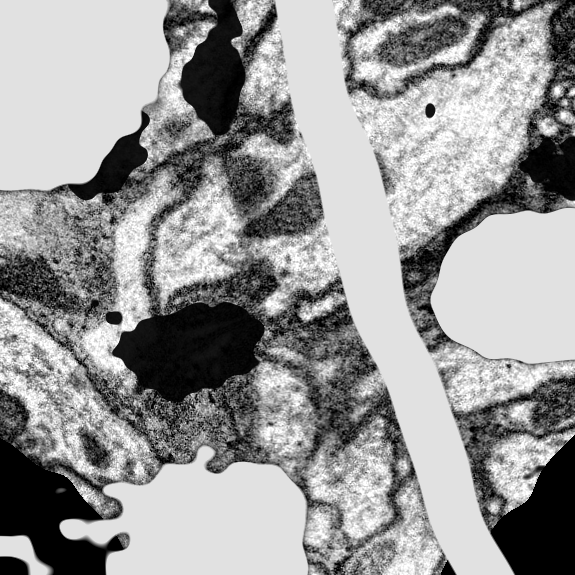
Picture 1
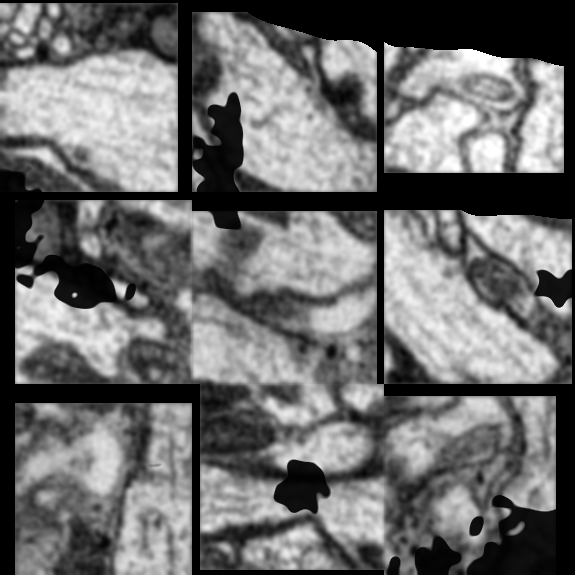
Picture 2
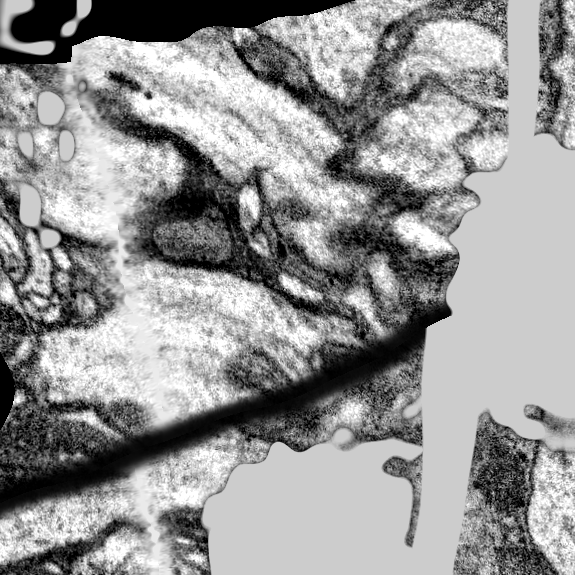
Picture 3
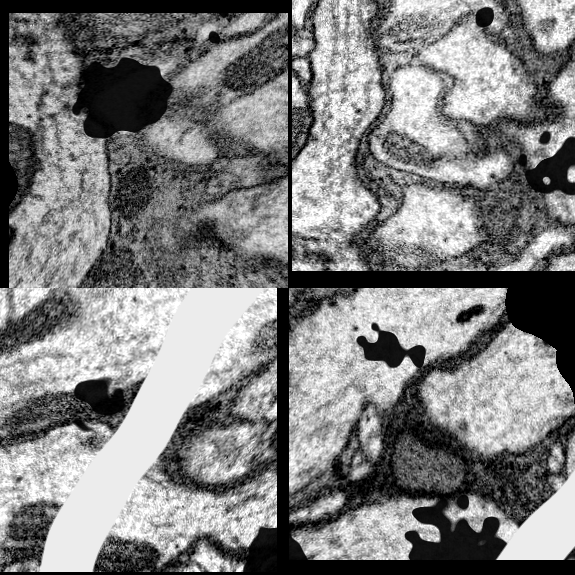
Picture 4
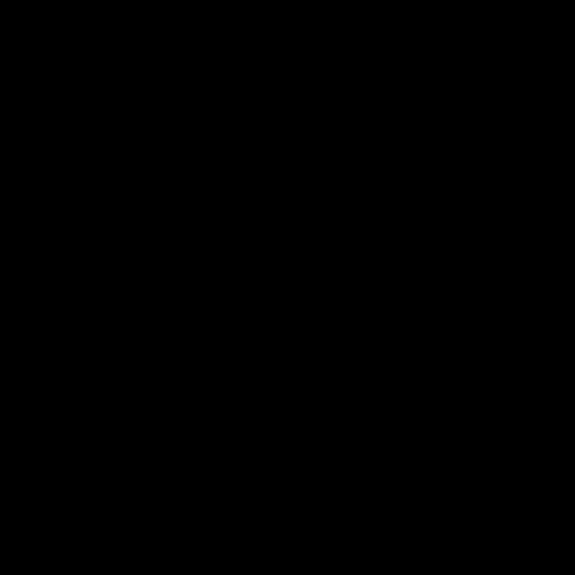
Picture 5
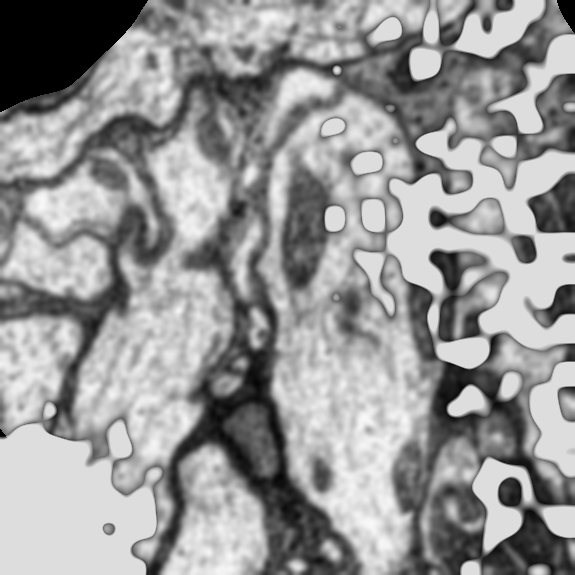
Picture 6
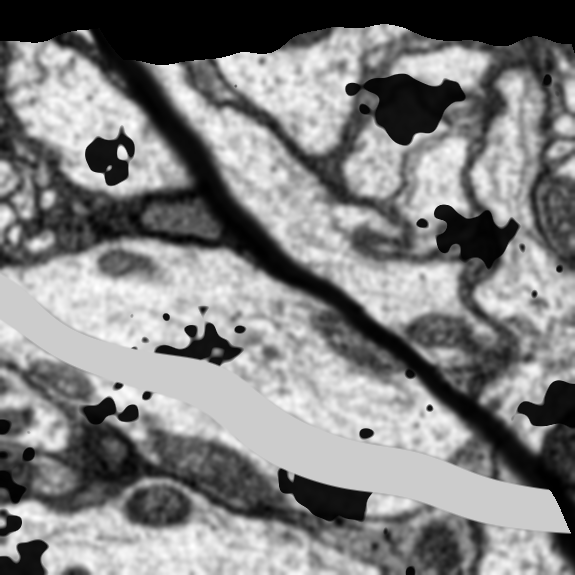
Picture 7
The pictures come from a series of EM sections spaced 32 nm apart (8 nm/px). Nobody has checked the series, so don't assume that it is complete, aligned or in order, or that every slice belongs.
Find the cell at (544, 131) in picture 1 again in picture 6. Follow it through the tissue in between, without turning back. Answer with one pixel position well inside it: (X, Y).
(329, 548)

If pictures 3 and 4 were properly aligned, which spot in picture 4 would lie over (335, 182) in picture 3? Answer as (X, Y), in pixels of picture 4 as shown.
(562, 128)

